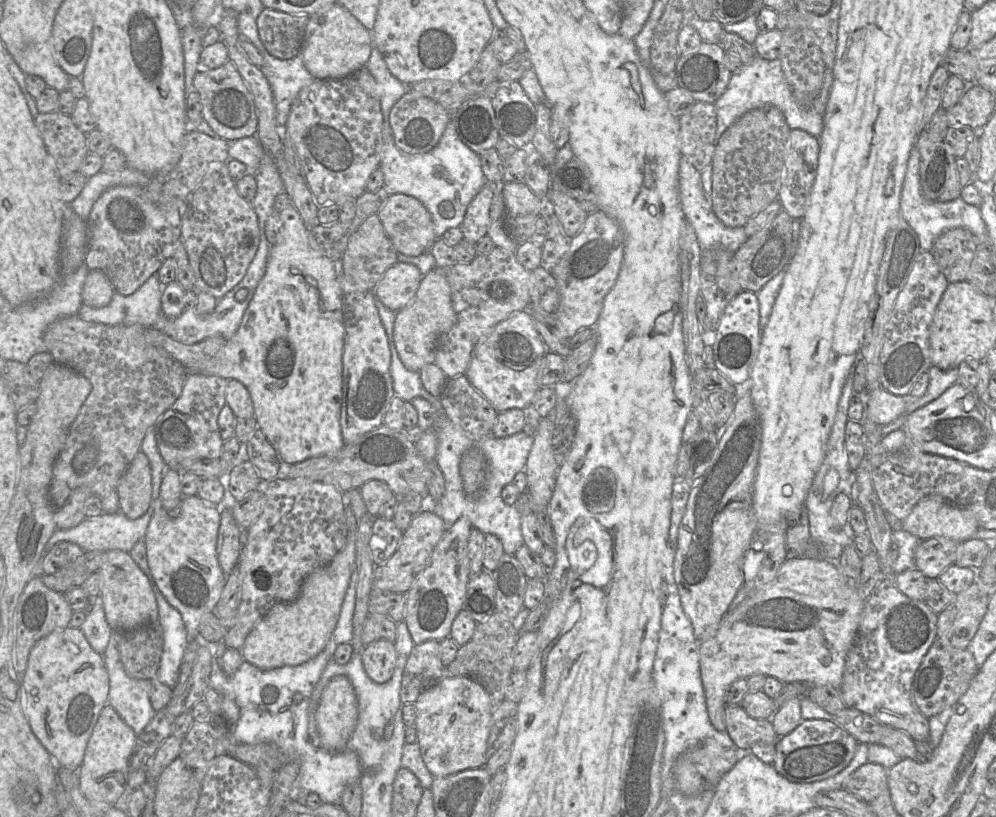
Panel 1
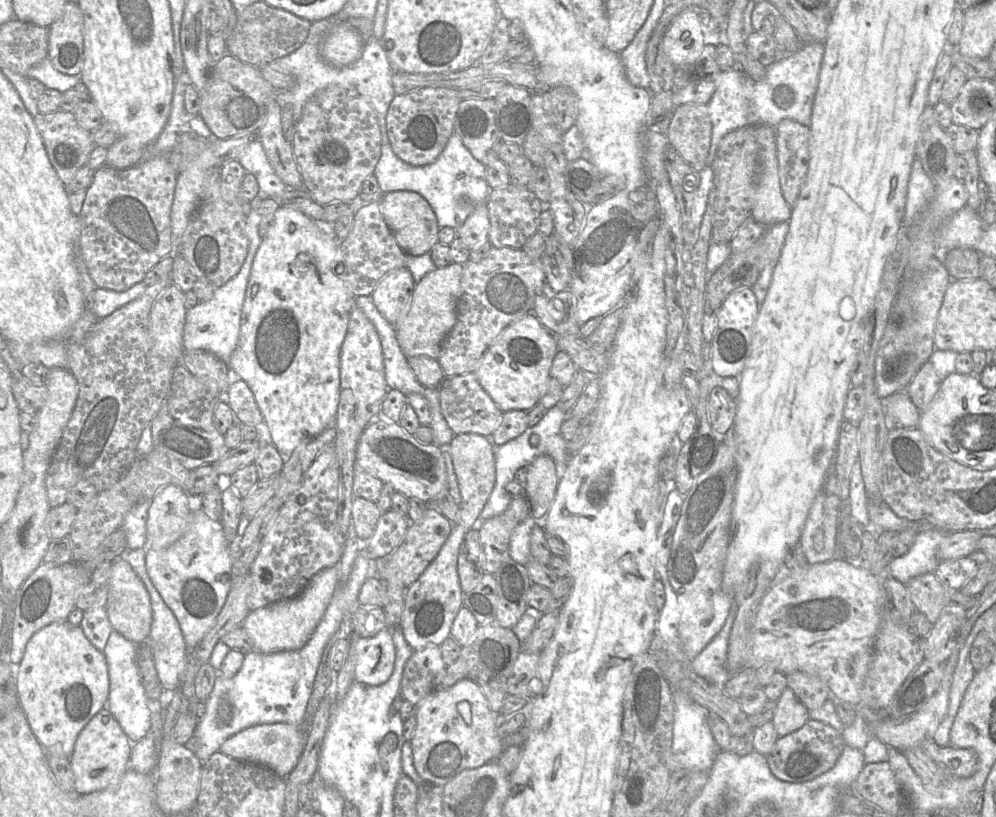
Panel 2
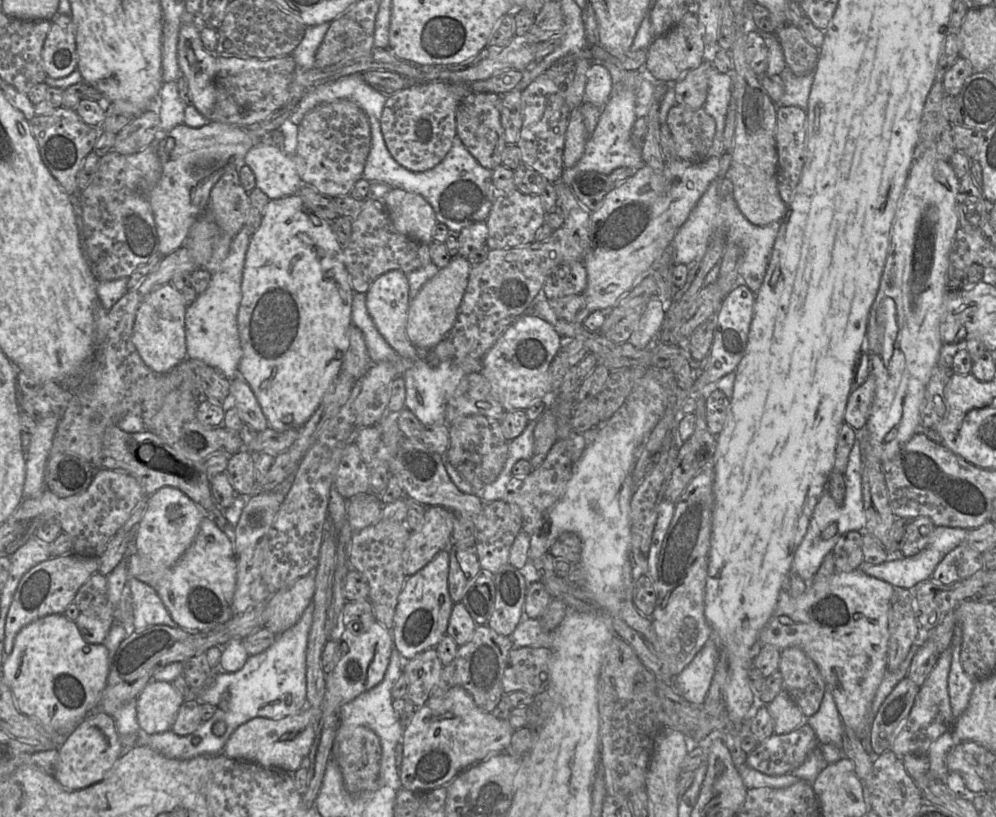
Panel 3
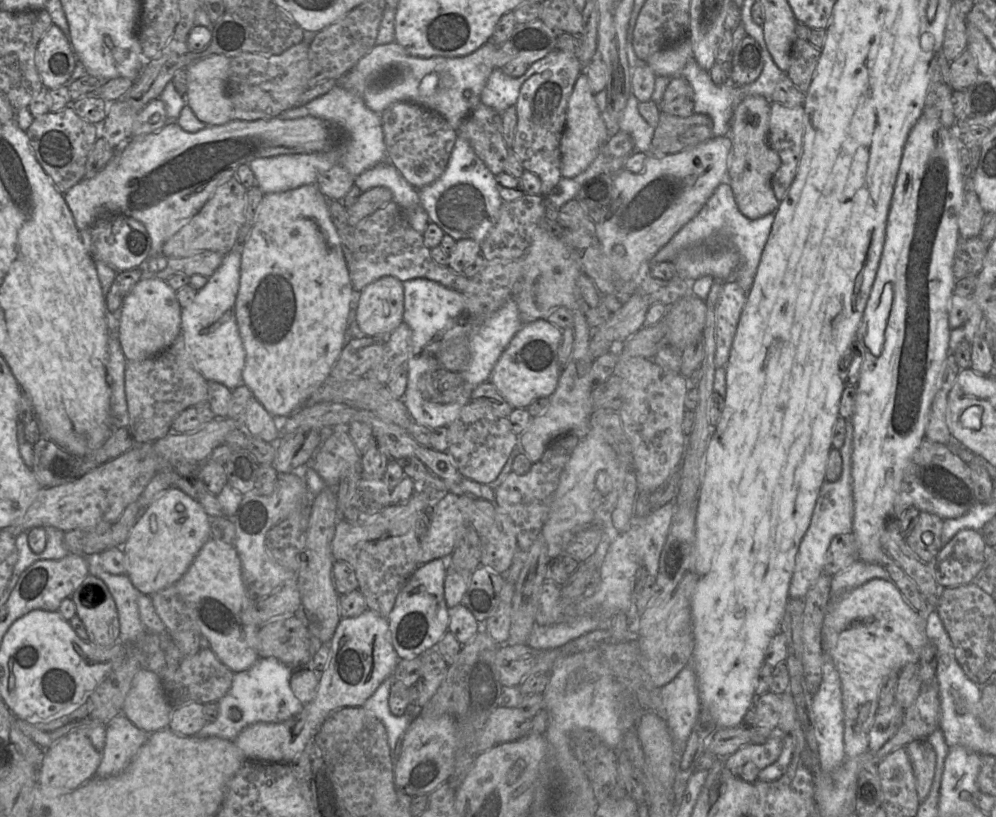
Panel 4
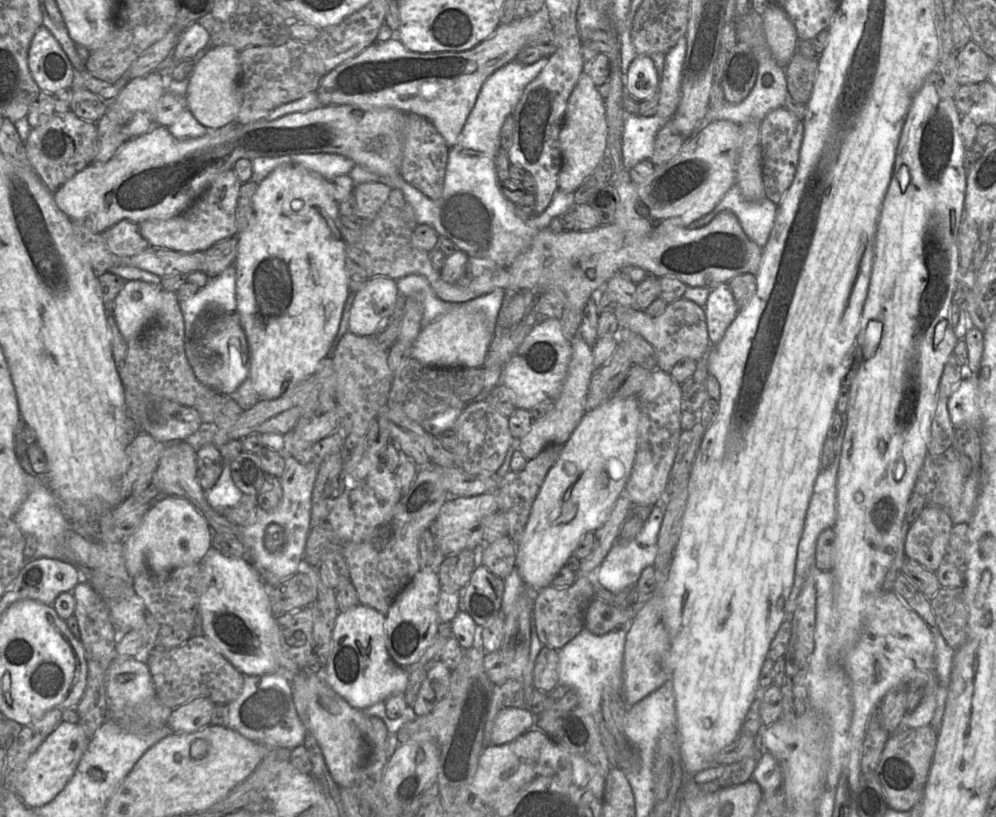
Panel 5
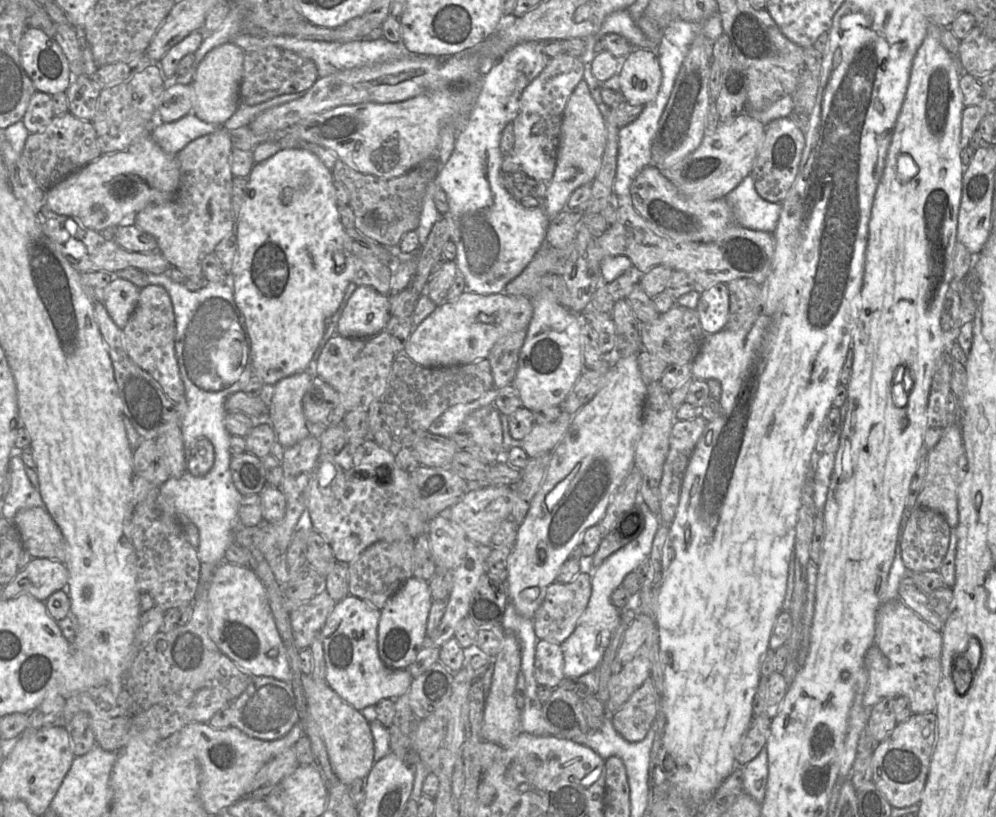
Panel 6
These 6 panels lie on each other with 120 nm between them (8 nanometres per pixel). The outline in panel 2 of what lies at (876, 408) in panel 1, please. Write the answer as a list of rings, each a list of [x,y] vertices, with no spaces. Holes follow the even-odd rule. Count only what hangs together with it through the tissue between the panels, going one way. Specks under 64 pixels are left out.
[[[897,392],[882,398],[881,404],[890,426],[918,427],[920,411],[912,403],[907,392]]]

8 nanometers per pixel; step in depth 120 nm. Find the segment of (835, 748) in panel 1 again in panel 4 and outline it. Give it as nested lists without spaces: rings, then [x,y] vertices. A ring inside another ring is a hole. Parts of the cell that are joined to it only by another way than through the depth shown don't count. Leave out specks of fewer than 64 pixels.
[[[775,733],[764,743],[748,745],[724,759],[725,767],[736,777],[754,783],[761,770],[774,763],[782,751],[782,735]]]

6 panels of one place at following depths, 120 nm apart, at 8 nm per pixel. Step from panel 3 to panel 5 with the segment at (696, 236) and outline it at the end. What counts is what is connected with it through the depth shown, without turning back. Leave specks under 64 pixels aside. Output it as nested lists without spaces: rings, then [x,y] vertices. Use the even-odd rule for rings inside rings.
[[[737,184],[726,192],[715,208],[689,227],[702,227],[723,211],[732,212],[740,222],[745,234],[762,249],[767,244],[774,225],[778,205],[768,198],[749,201]]]

